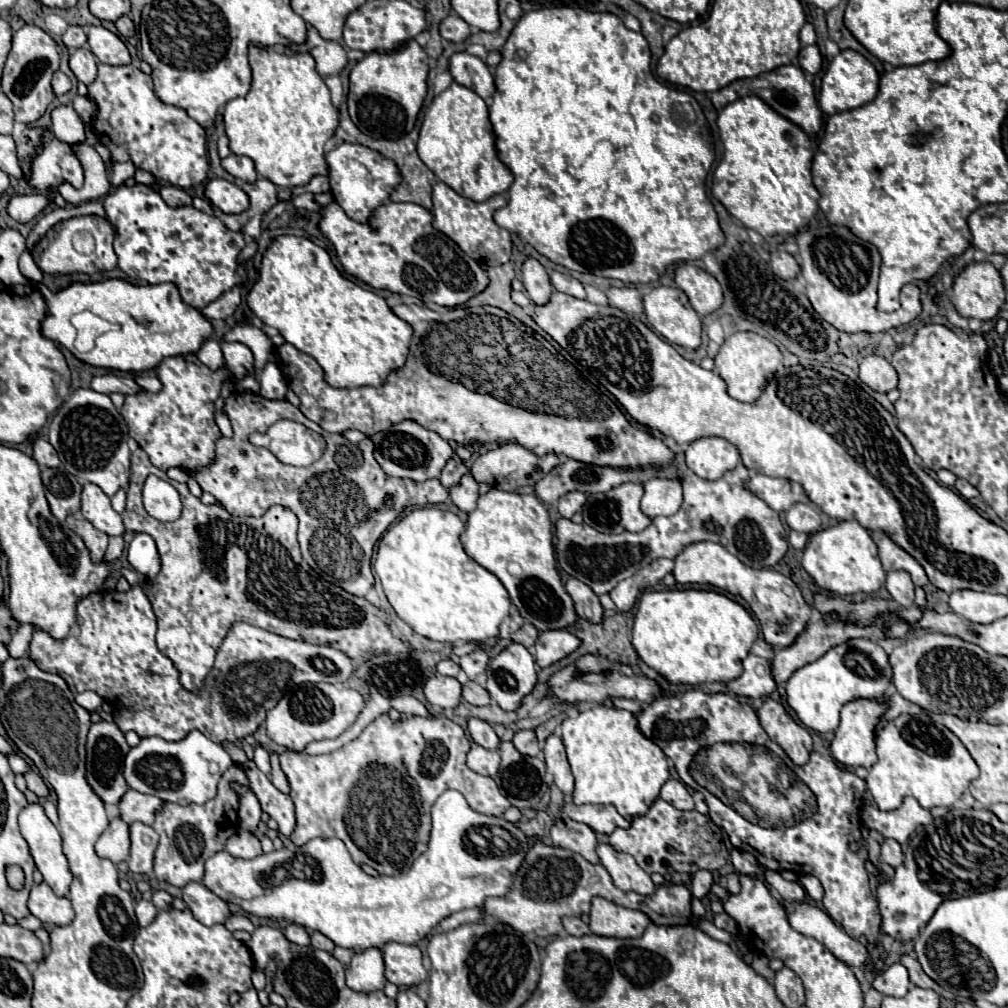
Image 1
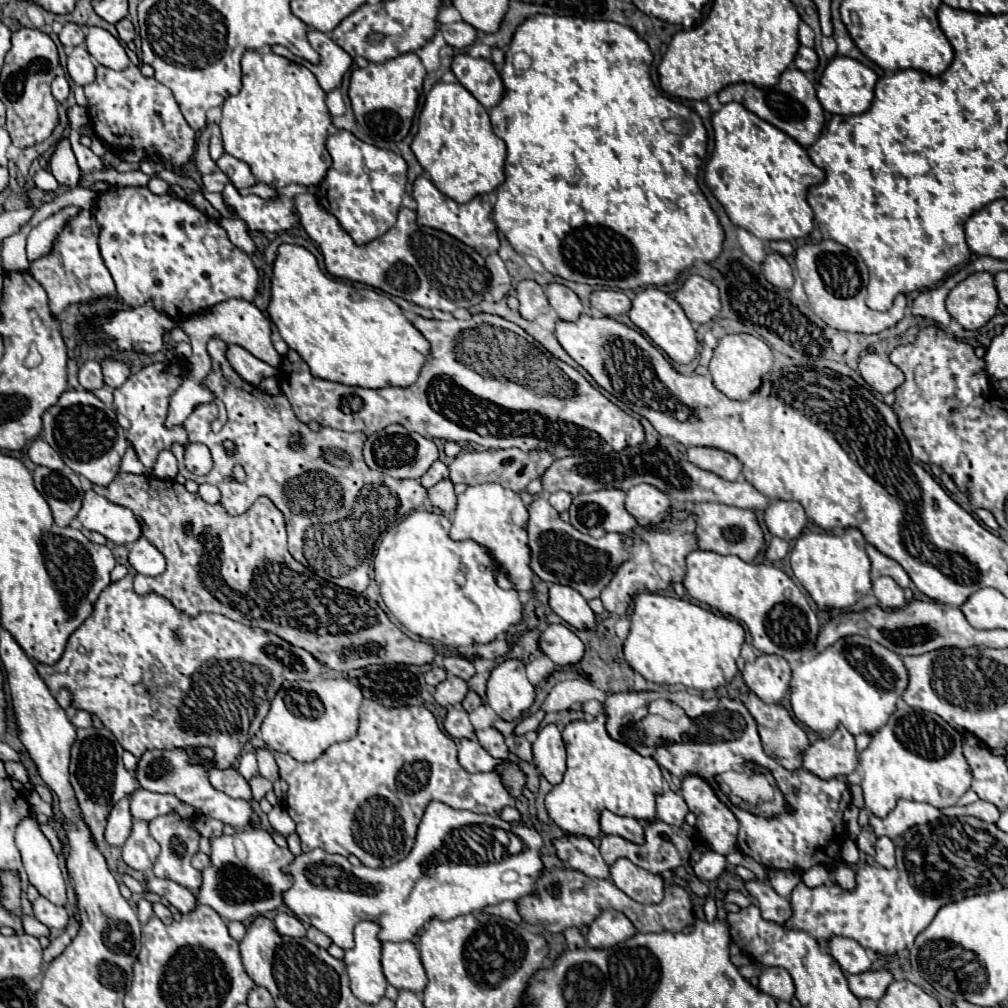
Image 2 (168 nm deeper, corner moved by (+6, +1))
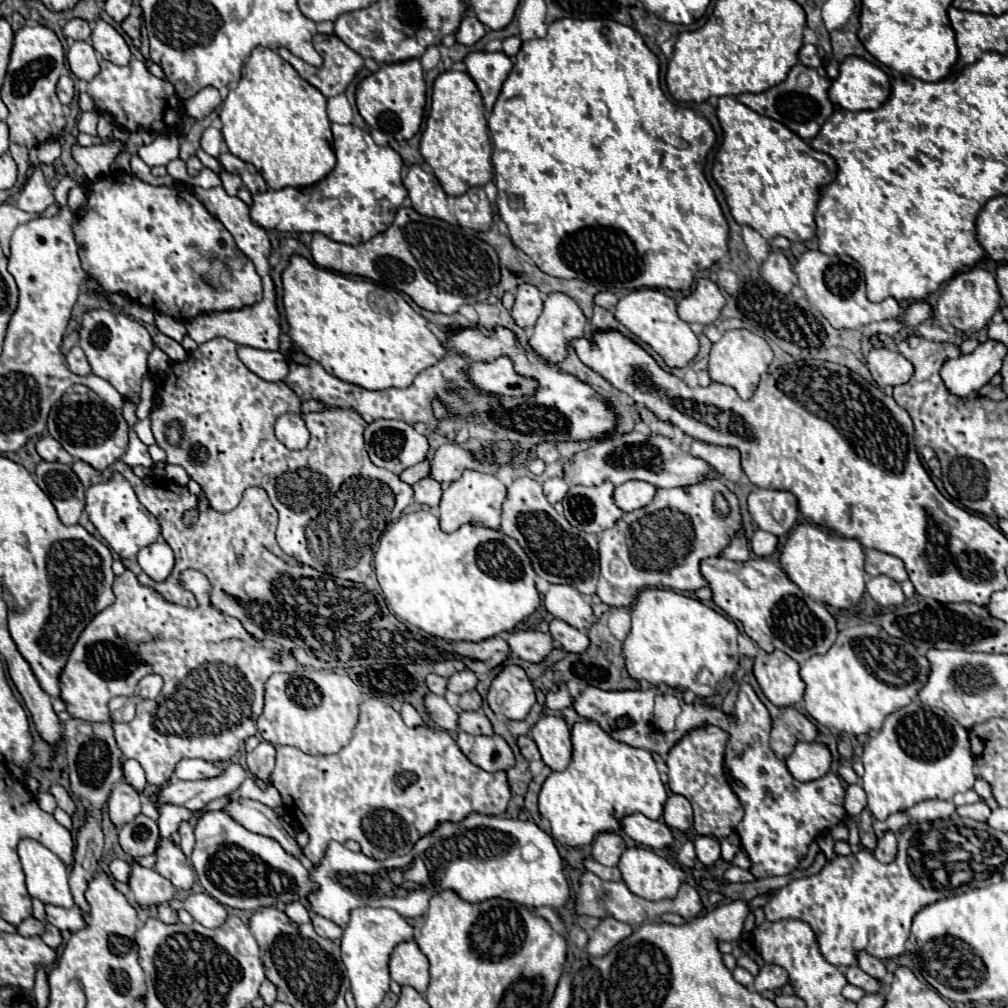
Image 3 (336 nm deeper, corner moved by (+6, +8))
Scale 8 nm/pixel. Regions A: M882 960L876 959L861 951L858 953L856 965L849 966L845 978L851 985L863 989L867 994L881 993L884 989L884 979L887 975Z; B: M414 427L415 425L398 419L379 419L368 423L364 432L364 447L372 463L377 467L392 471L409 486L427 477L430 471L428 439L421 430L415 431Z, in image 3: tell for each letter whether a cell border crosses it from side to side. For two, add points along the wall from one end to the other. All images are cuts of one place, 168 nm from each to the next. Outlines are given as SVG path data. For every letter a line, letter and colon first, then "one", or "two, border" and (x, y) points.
A: two, border (856, 965), (860, 966), (882, 985)
B: two, border (427, 458), (407, 466), (398, 476)

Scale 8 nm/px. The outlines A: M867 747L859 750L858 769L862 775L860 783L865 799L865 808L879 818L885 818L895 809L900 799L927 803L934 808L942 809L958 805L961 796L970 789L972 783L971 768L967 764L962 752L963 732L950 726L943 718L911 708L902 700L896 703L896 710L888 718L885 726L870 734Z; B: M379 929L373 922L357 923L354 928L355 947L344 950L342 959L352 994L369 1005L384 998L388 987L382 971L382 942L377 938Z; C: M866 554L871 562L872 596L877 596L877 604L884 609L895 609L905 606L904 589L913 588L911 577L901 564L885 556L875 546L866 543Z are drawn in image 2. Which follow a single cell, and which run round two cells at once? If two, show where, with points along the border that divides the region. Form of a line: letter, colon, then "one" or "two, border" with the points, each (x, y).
A: one
B: one
C: two, border (873, 578), (878, 575), (889, 576), (903, 589)

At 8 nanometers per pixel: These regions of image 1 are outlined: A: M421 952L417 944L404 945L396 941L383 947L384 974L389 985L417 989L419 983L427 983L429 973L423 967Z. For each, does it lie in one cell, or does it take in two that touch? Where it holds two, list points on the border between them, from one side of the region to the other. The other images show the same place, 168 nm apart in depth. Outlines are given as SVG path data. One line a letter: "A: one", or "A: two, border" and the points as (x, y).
A: one

